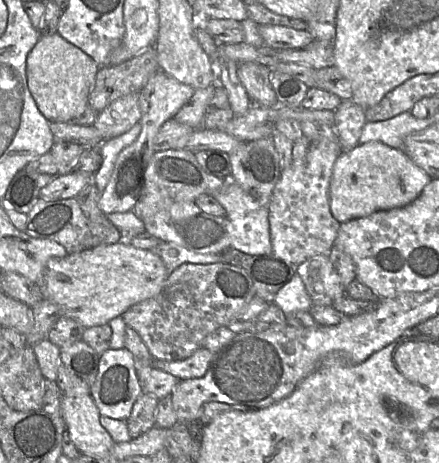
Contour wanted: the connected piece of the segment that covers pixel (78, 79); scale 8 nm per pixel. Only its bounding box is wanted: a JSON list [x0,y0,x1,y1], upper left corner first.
[27,33,100,123]

